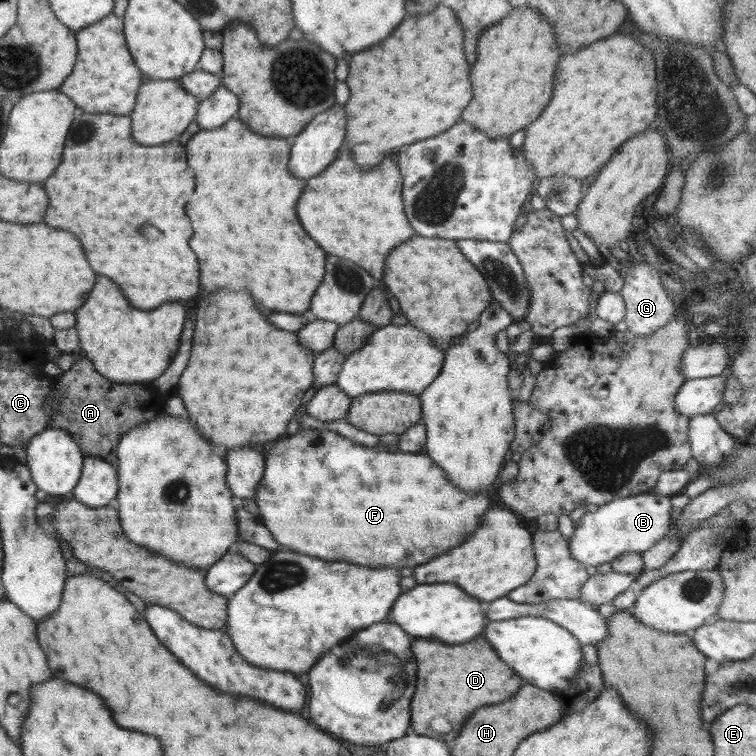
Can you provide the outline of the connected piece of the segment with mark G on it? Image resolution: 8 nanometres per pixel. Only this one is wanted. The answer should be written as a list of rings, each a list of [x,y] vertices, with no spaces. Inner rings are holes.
[[[633,261],[624,278],[624,285],[619,293],[625,302],[625,317],[623,318],[628,327],[627,332],[645,336],[660,328],[663,328],[670,317],[675,316],[674,302],[668,291],[662,286],[662,278],[659,272],[648,262]]]

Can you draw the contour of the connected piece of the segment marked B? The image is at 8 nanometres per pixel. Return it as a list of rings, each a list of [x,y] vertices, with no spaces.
[[[646,492],[636,496],[622,496],[598,507],[595,512],[588,512],[576,524],[568,538],[570,555],[584,563],[584,566],[595,566],[610,563],[622,553],[642,553],[652,548],[668,532],[672,518],[671,496]]]

